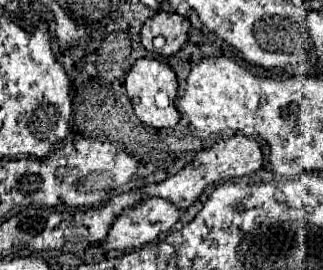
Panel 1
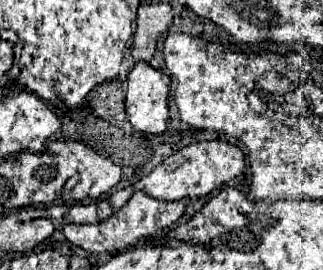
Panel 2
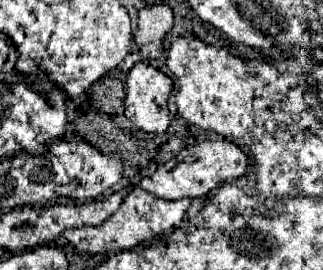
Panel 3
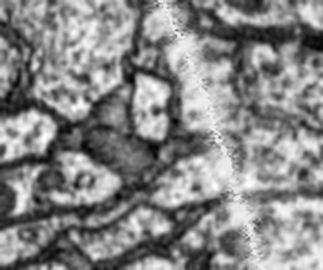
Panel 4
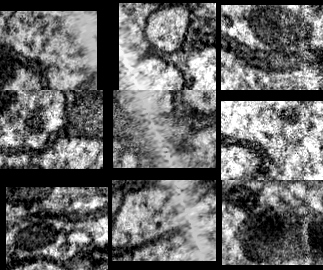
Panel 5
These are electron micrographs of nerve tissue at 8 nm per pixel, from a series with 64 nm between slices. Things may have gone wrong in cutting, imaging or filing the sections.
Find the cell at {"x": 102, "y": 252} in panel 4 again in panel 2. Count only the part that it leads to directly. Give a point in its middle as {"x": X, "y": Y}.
{"x": 143, "y": 217}

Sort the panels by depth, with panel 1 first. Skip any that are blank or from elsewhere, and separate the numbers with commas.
1, 5, 3, 2, 4

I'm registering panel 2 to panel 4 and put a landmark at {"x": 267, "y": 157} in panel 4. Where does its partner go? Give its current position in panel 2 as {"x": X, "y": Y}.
{"x": 271, "y": 164}

